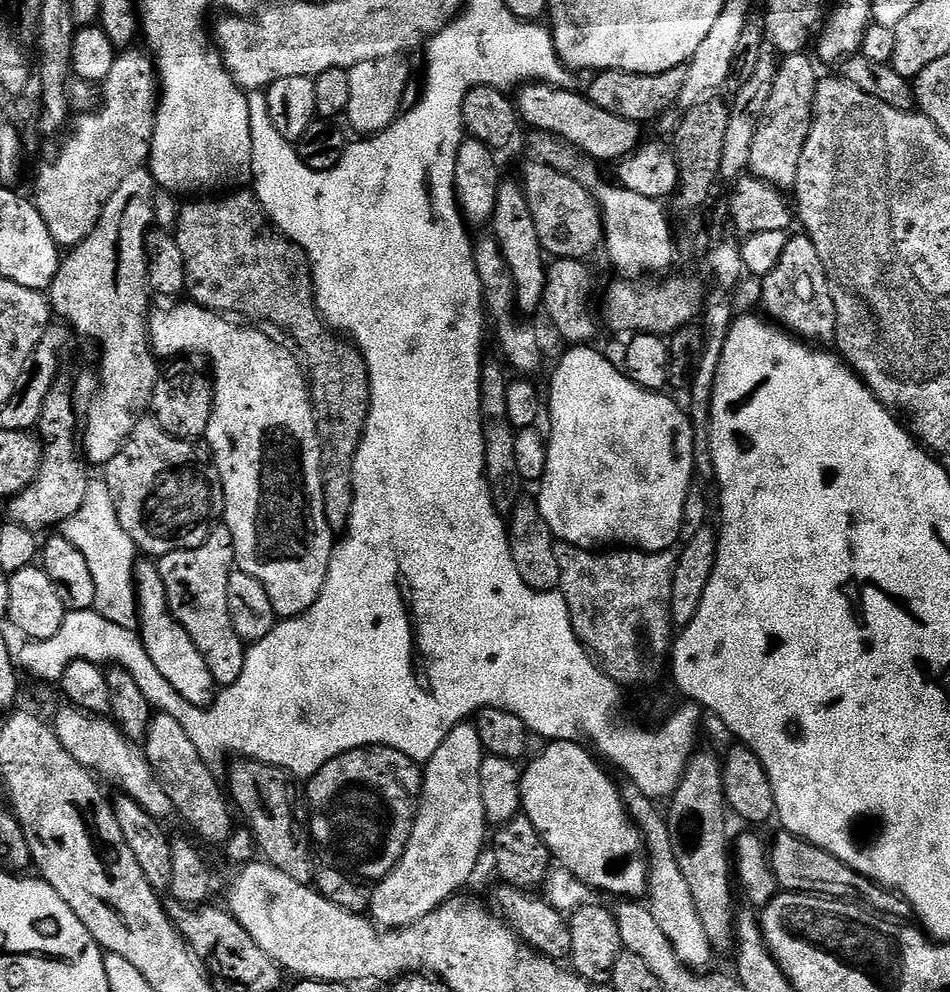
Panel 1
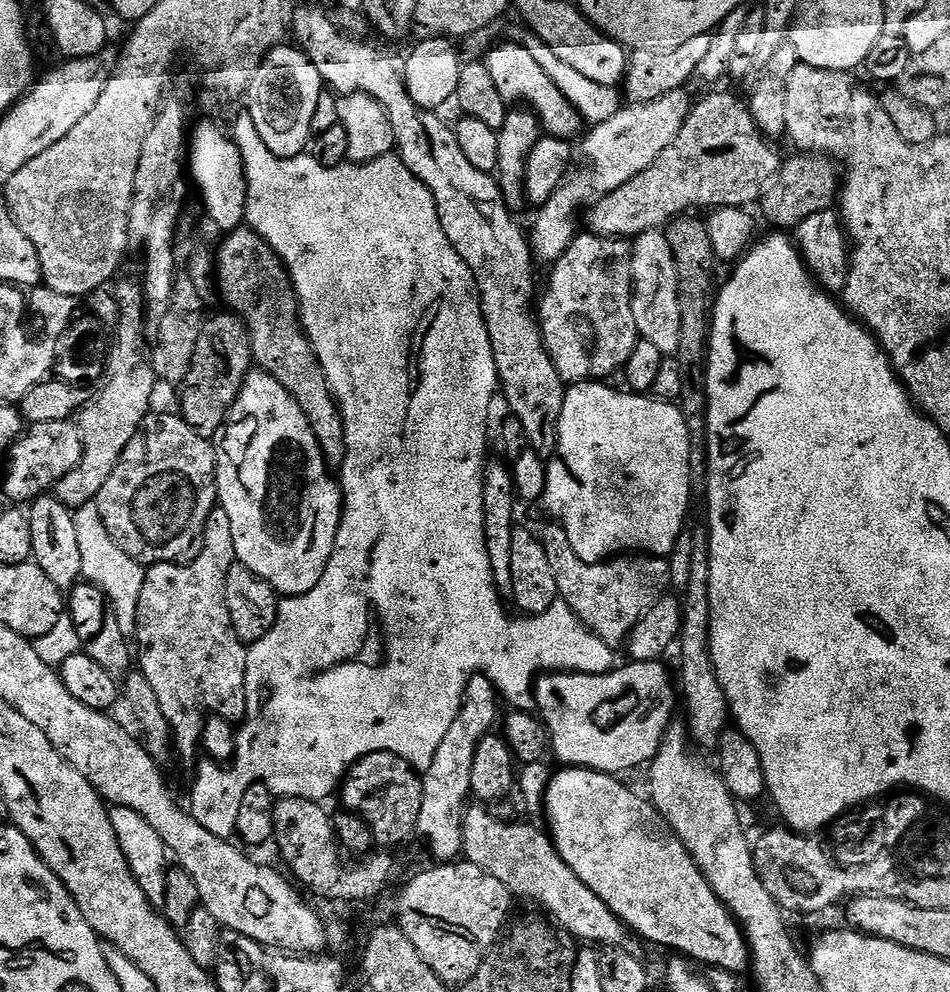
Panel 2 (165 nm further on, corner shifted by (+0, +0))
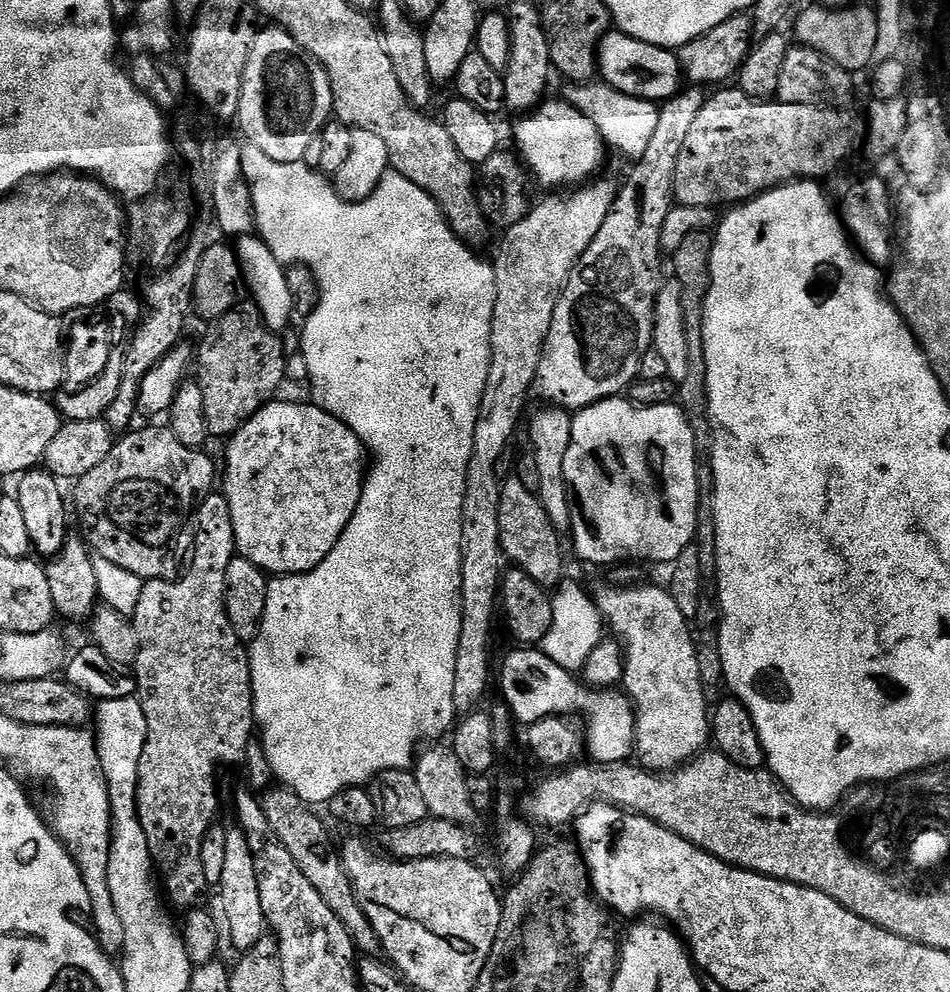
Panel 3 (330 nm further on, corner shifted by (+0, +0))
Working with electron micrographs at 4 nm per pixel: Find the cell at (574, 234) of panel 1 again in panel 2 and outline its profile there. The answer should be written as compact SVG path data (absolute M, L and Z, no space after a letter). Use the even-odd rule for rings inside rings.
M716 92L705 100L697 99L678 138L654 158L654 166L646 166L642 174L638 174L626 186L601 196L595 204L583 213L582 220L588 223L588 232L601 238L635 238L663 229L673 220L691 213L692 208L743 208L755 205L764 195L768 183L778 174L782 163L782 155L777 145L763 136L756 128L752 117L752 109L736 96L728 92Z

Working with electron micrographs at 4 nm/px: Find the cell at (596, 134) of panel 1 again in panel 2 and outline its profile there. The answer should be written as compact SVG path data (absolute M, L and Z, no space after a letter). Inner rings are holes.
M498 42L486 55L488 57L483 59L483 63L490 70L490 78L498 89L498 94L502 94L502 98L509 106L523 106L527 111L533 112L540 119L541 129L549 136L572 142L575 141L576 135L581 135L582 119L578 110L570 102L570 98L566 98L566 94L558 90L558 86L548 77L546 70L538 66L534 54L530 54L530 50L526 50L523 43Z

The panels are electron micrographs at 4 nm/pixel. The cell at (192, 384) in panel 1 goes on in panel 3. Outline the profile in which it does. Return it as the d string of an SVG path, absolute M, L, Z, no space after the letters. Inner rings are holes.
M241 302L230 314L222 314L222 318L211 321L207 325L208 333L200 344L200 356L195 357L195 367L200 367L198 383L202 390L202 399L206 405L206 426L213 437L231 438L258 409L264 407L277 395L280 383L288 372L288 356L284 353L284 344L277 333L271 332L251 302Z

